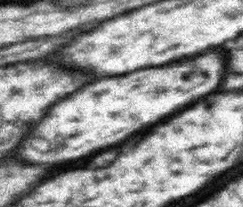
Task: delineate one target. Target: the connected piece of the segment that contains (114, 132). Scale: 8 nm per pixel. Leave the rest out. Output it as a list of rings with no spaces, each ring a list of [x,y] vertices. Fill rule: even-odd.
[[[221,48],[211,50],[207,54],[197,54],[191,58],[181,58],[157,68],[137,70],[125,76],[103,78],[89,84],[89,88],[81,88],[77,96],[69,96],[69,100],[61,100],[57,108],[53,108],[53,116],[25,140],[17,152],[25,152],[29,160],[75,160],[89,156],[93,150],[107,148],[129,138],[133,132],[141,130],[141,126],[155,124],[167,116],[169,112],[177,112],[219,88],[225,74],[227,56]],[[39,140],[49,142],[47,150],[39,150]]]

